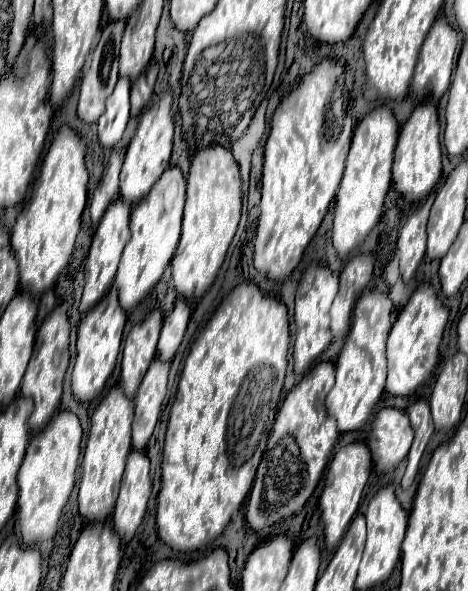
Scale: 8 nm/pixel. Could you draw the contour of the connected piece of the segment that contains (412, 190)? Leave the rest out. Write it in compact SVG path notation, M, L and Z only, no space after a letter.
M422 102L414 108L410 118L400 130L394 166L392 166L392 182L408 200L426 198L440 180L442 174L442 152L440 152L440 124L436 104Z

